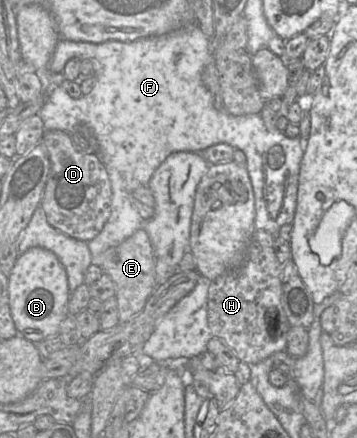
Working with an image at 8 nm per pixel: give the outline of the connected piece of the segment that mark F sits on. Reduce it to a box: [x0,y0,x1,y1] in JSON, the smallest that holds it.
[16,24,264,292]

